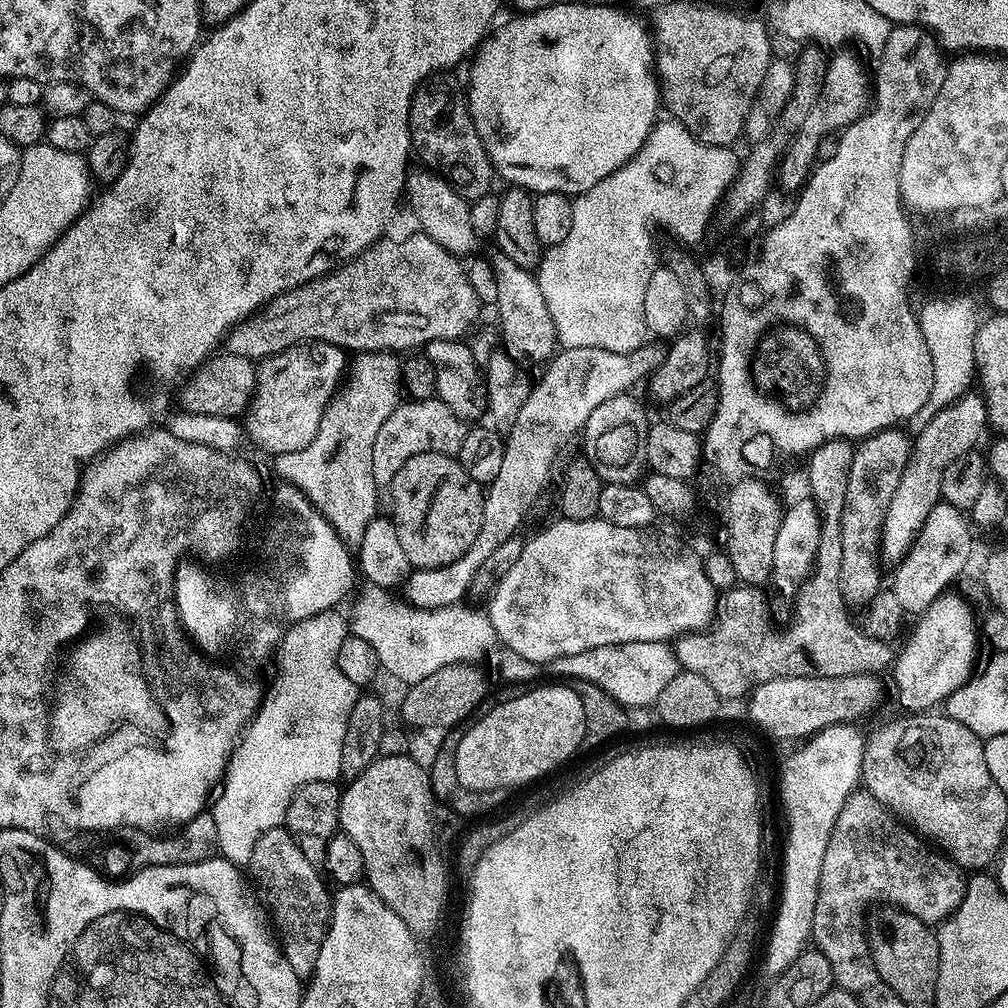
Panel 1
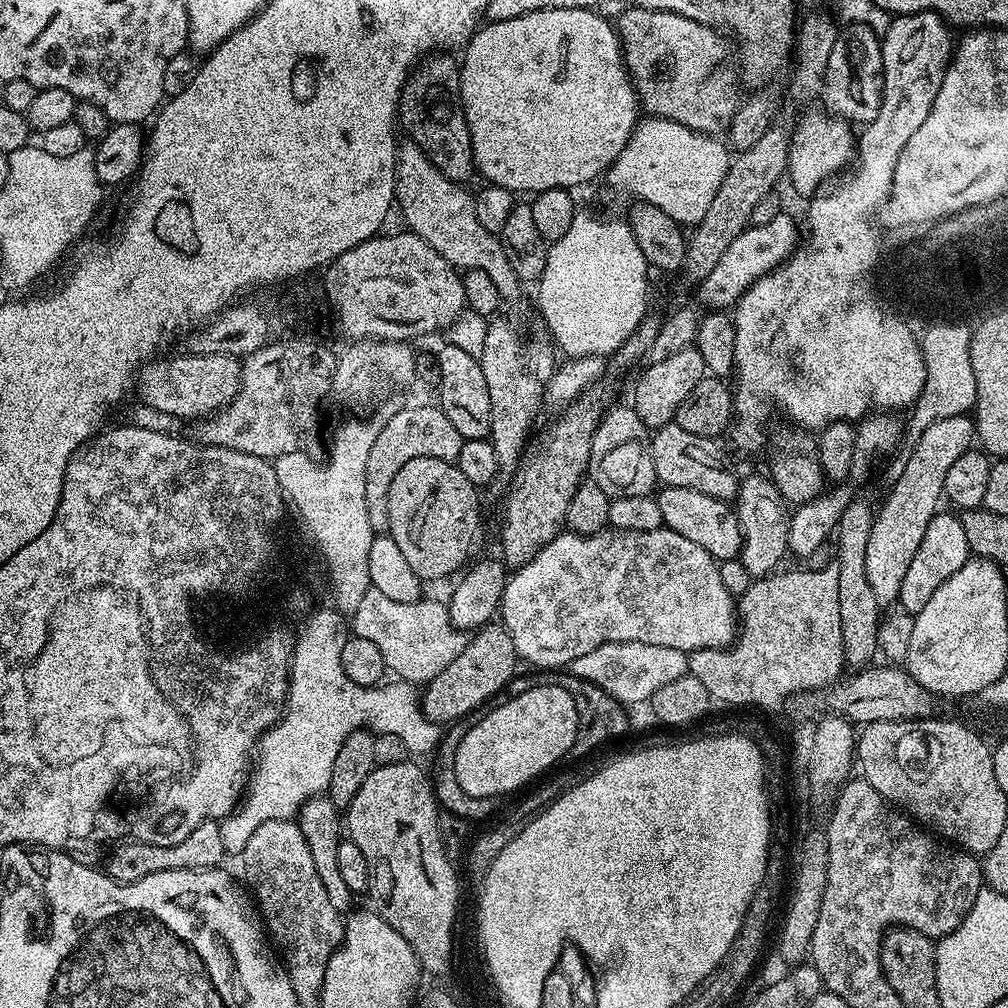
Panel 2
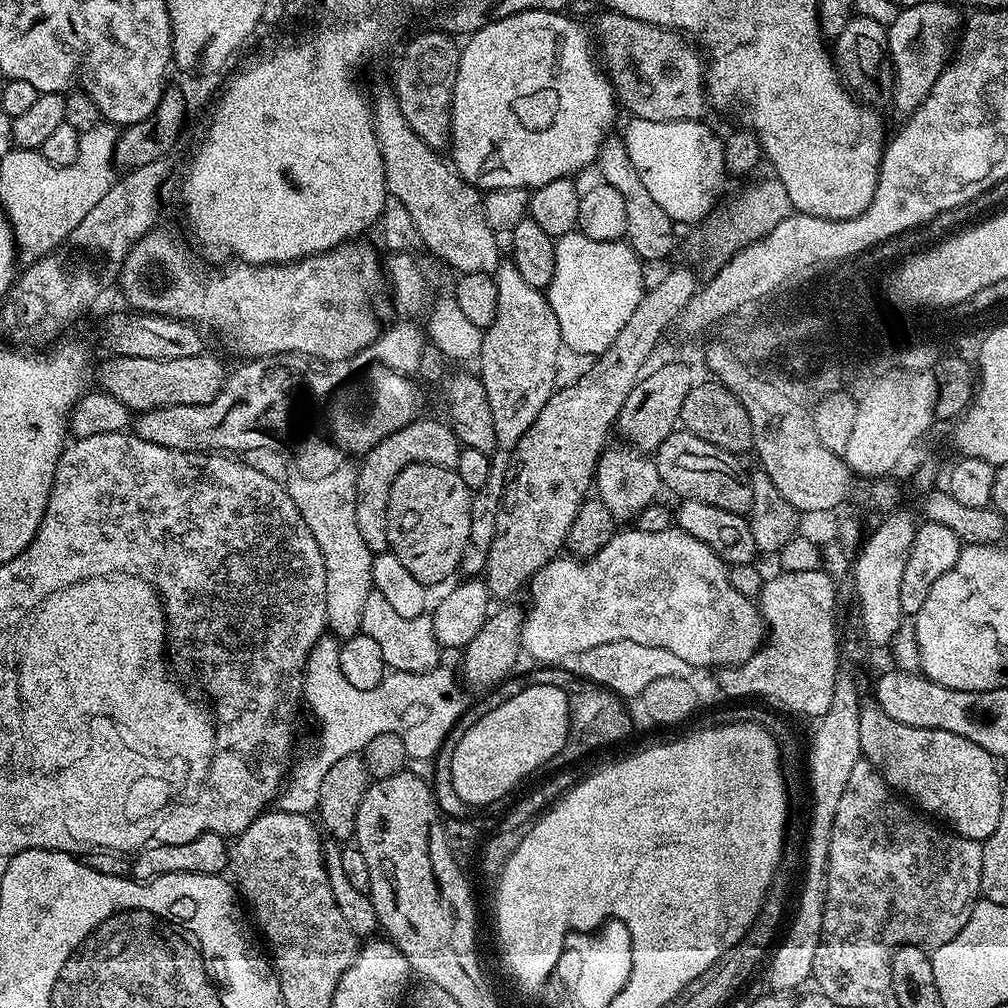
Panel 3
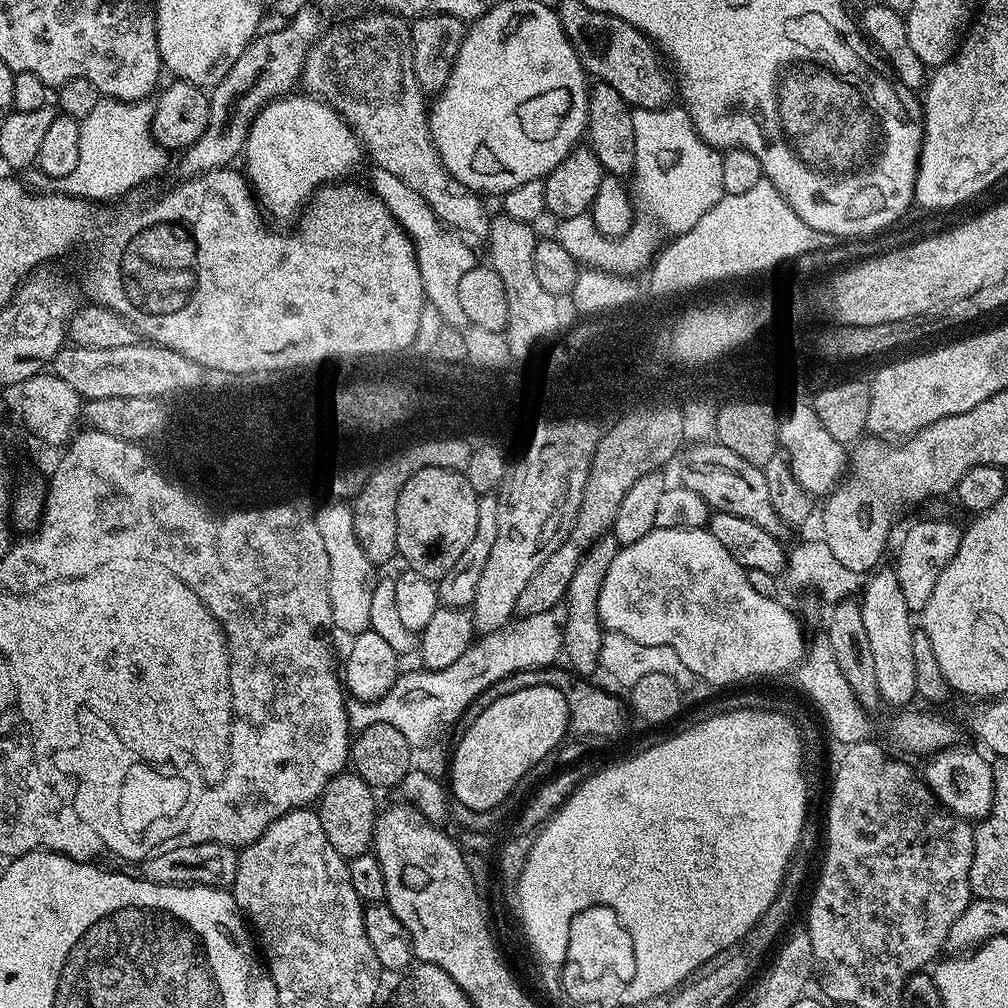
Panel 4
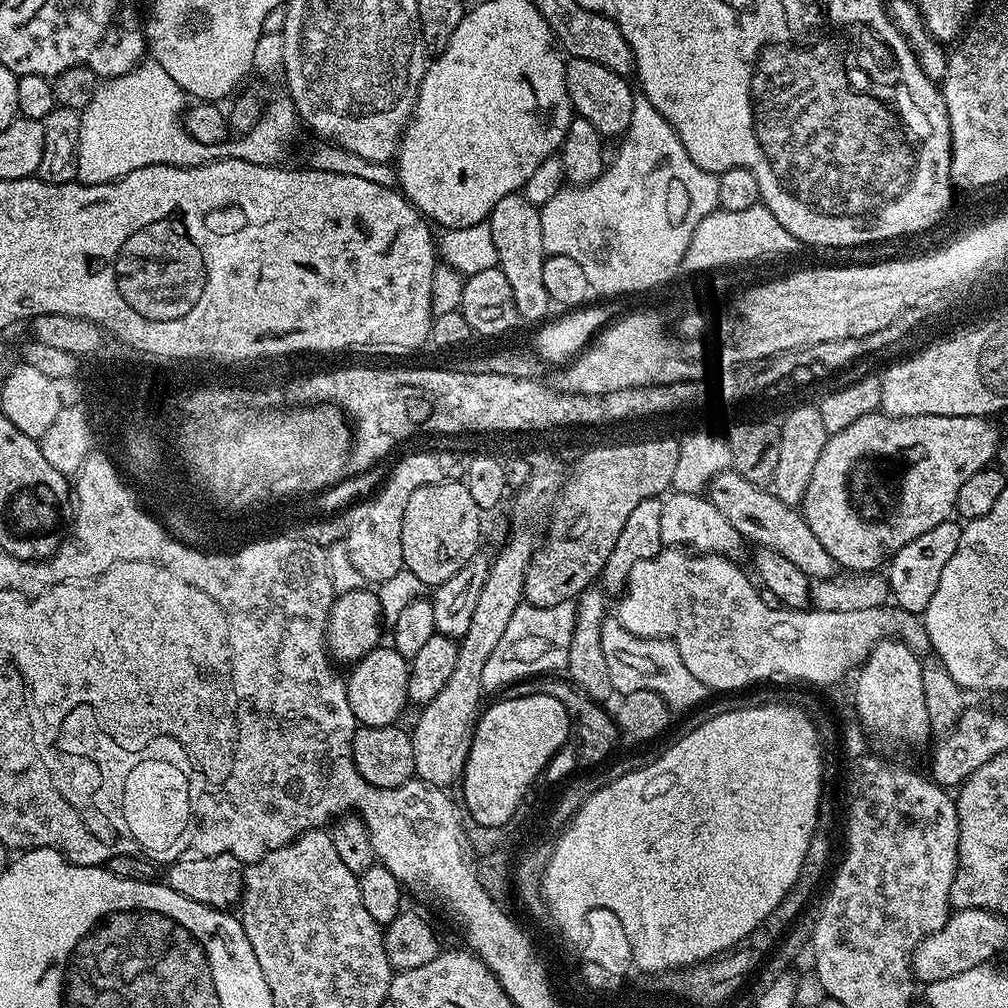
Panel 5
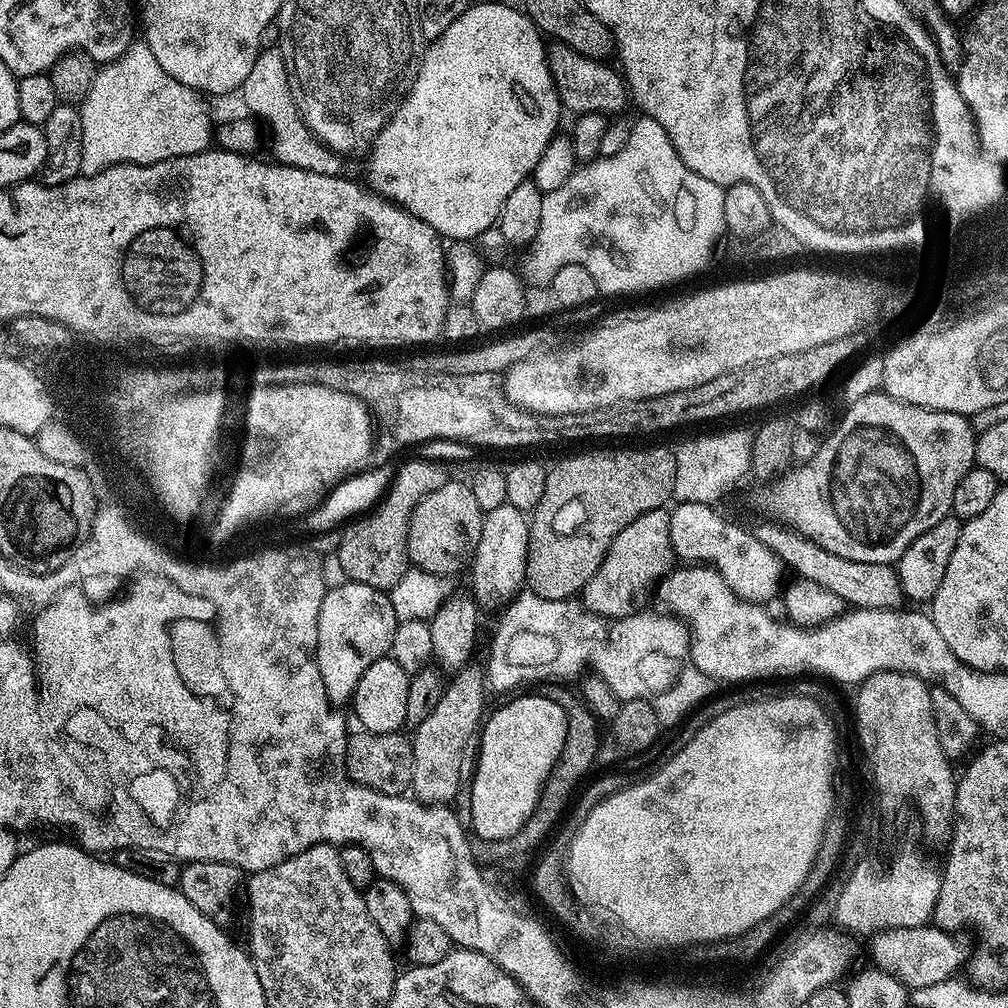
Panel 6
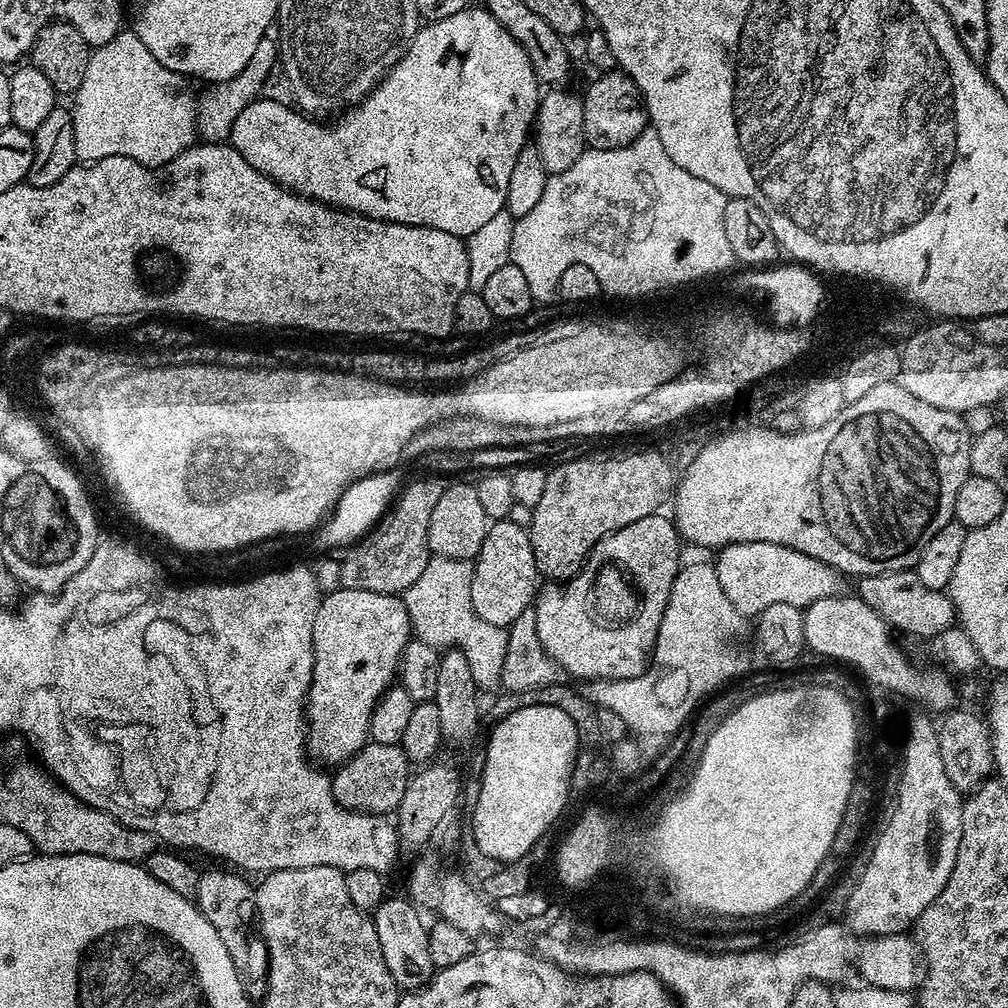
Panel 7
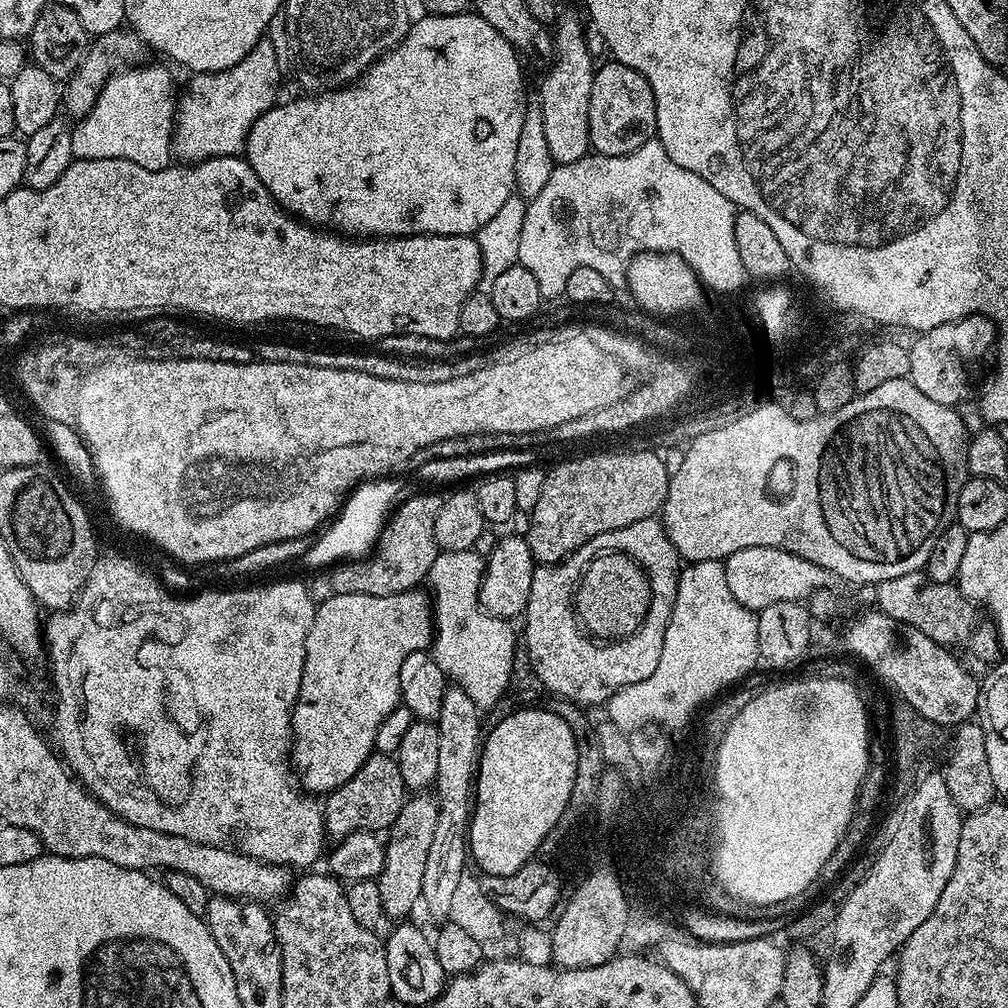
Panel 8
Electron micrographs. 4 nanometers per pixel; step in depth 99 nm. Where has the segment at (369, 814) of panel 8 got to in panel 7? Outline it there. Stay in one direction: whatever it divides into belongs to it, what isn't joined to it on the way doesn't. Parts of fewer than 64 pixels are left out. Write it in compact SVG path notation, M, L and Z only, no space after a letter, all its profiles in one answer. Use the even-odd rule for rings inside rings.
M369 742L339 765L331 773L330 779L332 793L341 807L347 808L350 812L368 812L371 816L387 817L395 813L397 806L402 802L402 794L406 794L410 765L399 744Z

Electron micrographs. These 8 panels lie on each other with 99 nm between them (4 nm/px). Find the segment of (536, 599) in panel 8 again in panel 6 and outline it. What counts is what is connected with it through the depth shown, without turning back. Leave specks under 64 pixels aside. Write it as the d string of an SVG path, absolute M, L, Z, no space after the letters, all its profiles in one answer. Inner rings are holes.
M667 507L658 510L650 510L650 514L642 514L642 518L634 518L634 522L630 522L630 526L626 526L626 530L622 530L622 534L618 534L618 538L614 538L614 542L610 542L610 550L606 554L606 558L598 570L594 574L594 578L589 582L587 591L589 593L596 592L596 596L604 604L609 604L612 608L624 608L620 610L628 610L632 604L632 600L628 595L631 594L632 588L636 592L640 592L643 588L655 589L660 581L673 571L674 553L672 551L670 540L670 516Z

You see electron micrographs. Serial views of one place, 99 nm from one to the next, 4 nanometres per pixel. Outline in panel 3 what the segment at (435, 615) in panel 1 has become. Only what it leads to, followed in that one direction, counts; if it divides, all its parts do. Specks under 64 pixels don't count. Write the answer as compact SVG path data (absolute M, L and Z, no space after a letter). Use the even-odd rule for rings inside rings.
M373 591L370 598L366 598L366 607L362 610L361 633L374 642L378 642L382 650L385 665L394 672L429 672L441 663L442 649L436 641L431 615L425 614L418 618L402 618L386 602L380 592Z

